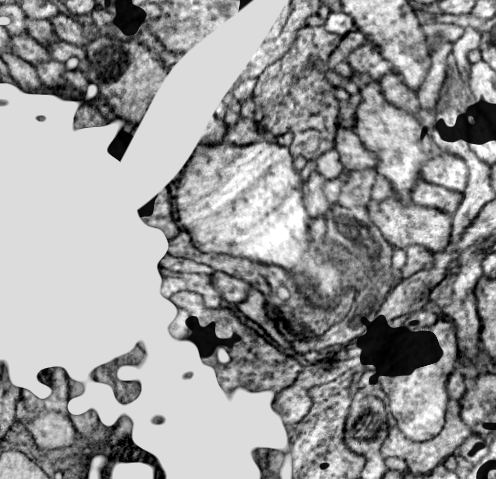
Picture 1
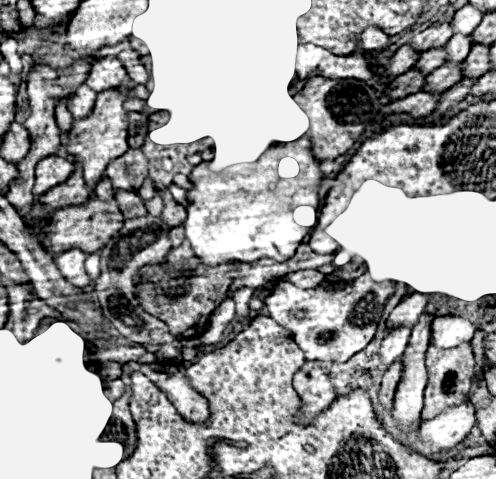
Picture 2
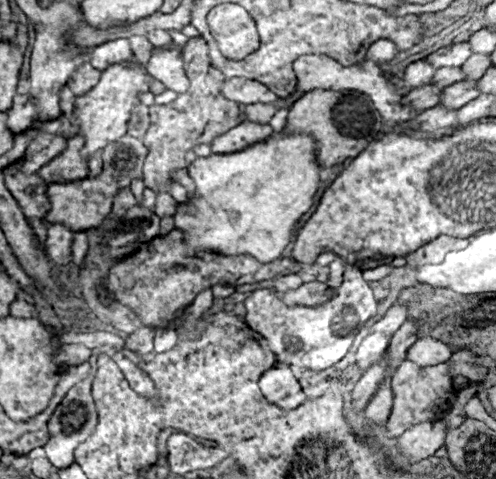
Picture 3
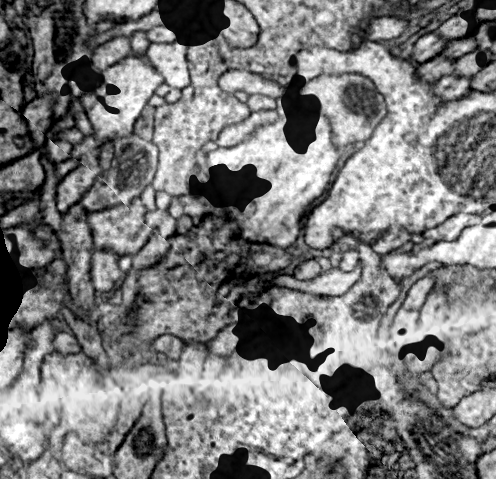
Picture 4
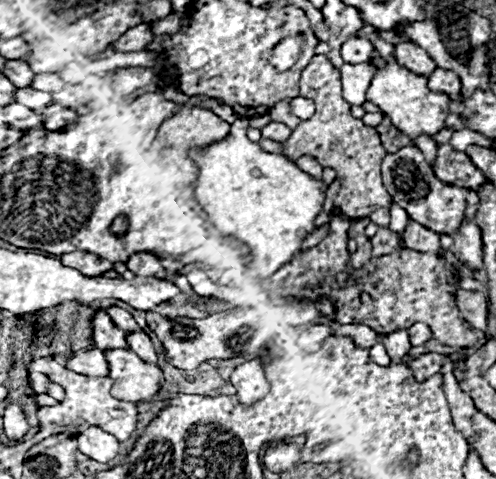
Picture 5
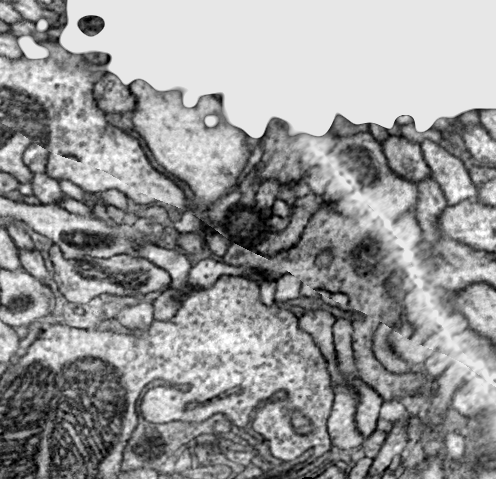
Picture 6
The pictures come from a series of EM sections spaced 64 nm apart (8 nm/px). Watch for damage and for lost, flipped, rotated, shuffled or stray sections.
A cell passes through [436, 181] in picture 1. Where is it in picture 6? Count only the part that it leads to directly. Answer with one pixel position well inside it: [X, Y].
[444, 168]

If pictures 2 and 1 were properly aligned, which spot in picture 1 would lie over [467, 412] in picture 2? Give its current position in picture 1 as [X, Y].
[21, 402]

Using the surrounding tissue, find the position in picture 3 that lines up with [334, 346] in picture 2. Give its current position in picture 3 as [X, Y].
[306, 354]

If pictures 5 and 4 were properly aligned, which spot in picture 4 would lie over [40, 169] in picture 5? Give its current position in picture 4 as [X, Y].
[485, 126]

